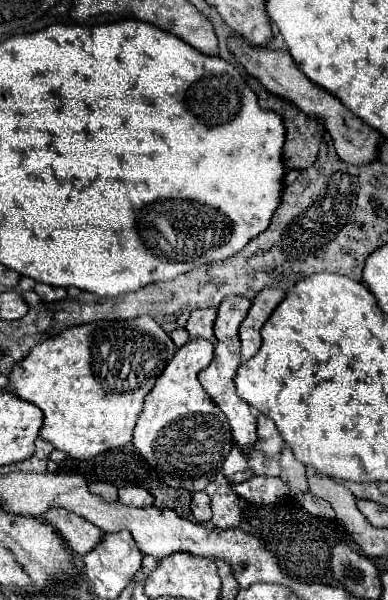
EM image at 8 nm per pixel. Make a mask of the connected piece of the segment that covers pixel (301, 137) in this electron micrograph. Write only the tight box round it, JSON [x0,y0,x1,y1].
[250,83,324,171]

